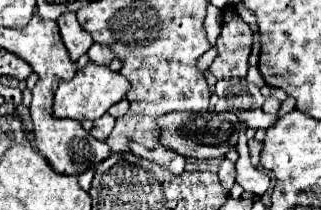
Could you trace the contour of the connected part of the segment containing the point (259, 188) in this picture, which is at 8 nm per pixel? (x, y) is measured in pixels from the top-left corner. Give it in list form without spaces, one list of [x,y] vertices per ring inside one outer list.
[[[241,126],[239,130],[238,142],[235,150],[239,152],[239,158],[235,162],[235,170],[237,170],[237,182],[253,194],[265,194],[269,188],[269,176],[257,168],[251,166],[248,149],[248,138],[245,134],[247,126]]]

